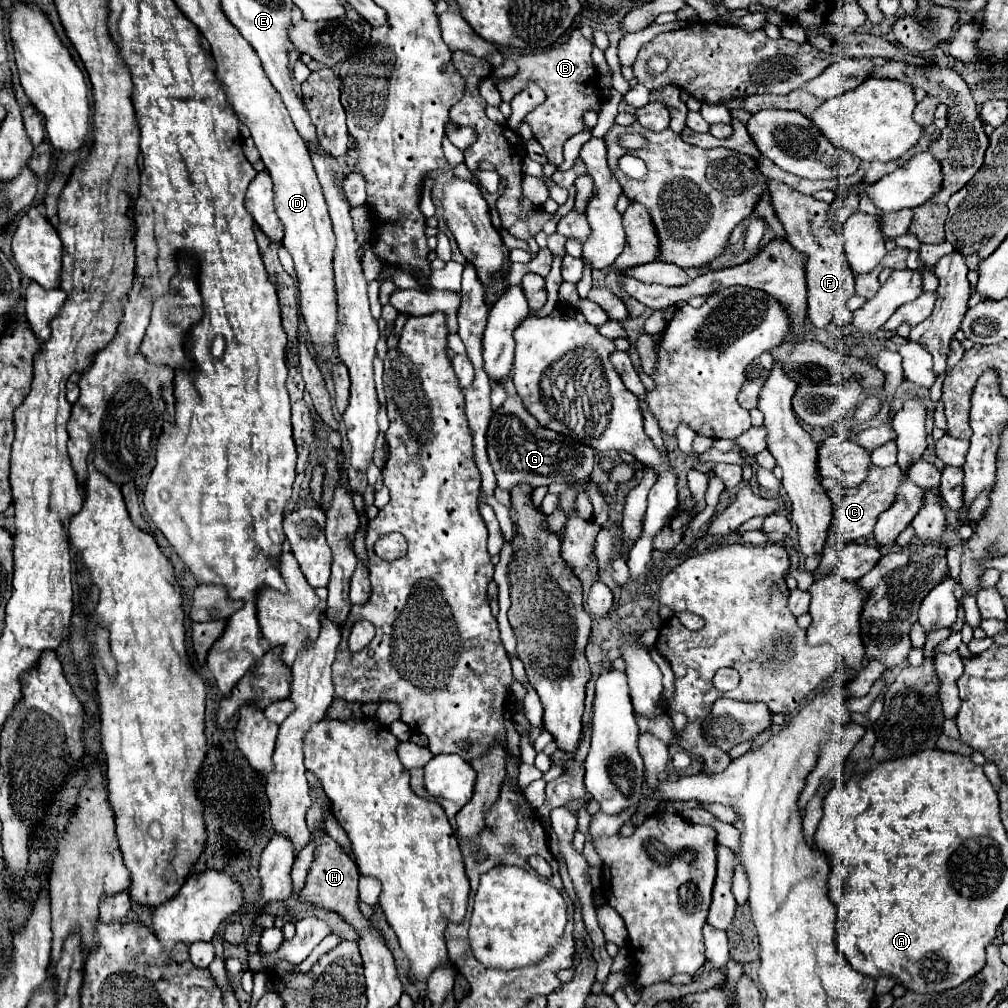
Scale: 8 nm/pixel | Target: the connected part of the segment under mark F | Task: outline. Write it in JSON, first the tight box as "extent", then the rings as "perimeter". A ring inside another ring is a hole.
{"extent":[769,181,855,327],"perimeter":[[[769,181],[769,191],[773,199],[773,207],[777,211],[777,217],[781,219],[787,241],[793,249],[805,255],[805,277],[807,277],[807,319],[815,327],[825,327],[837,309],[843,309],[847,305],[847,299],[855,295],[855,283],[853,283],[853,271],[849,271],[849,263],[845,263],[845,251],[835,239],[835,231],[829,223],[829,205],[823,201],[817,201],[813,197],[807,197],[795,189],[791,189],[785,183]]]}

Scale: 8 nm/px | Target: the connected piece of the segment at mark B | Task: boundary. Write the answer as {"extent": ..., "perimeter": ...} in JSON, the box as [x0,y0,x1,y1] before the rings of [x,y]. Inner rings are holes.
{"extent":[497,29,601,163],"perimeter":[[[575,29],[569,37],[567,43],[553,47],[545,53],[529,53],[529,55],[521,55],[517,59],[517,75],[511,79],[501,79],[497,83],[497,91],[501,93],[503,101],[511,101],[515,91],[519,91],[521,87],[525,87],[525,83],[529,81],[537,81],[543,91],[547,93],[545,103],[541,103],[533,113],[529,113],[525,117],[525,121],[533,127],[535,139],[543,145],[545,155],[549,159],[549,163],[561,163],[563,161],[563,143],[585,129],[583,125],[583,113],[589,109],[597,109],[597,105],[601,105],[601,97],[599,93],[599,79],[597,79],[597,69],[591,61],[591,51],[593,51],[593,43],[583,37],[583,33],[579,29]]]}

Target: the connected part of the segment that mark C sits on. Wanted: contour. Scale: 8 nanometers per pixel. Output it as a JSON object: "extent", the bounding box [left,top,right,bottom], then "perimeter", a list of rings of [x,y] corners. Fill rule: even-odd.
{"extent":[829,465,903,543],"perimeter":[[[869,465],[869,471],[867,471],[869,477],[861,485],[851,487],[851,489],[835,487],[833,491],[829,491],[829,497],[833,501],[833,518],[830,529],[834,530],[836,535],[847,543],[867,537],[873,531],[879,515],[895,503],[897,489],[903,481],[901,473],[903,471],[897,465],[891,465],[891,467]]]}

